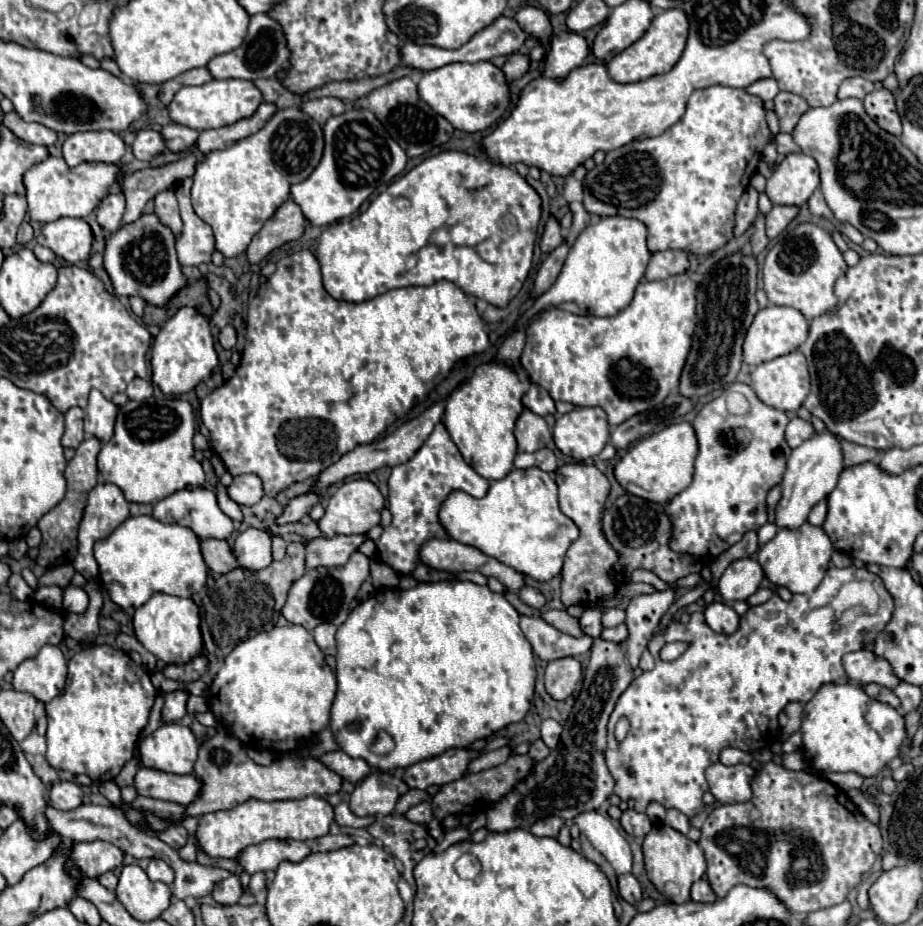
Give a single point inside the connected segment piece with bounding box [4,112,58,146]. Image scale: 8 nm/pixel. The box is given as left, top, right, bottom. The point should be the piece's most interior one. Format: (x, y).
(32, 133)

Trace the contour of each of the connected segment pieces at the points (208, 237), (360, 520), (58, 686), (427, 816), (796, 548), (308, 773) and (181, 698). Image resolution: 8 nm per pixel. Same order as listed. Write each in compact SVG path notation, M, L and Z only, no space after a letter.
M190 178L174 184L178 202L180 202L180 216L184 222L182 234L176 238L178 262L182 266L198 266L202 262L210 262L214 252L212 228L196 216L190 204L190 186L192 186Z
M352 480L342 484L326 502L326 512L318 522L318 528L326 538L334 538L338 534L366 534L372 526L380 522L380 512L384 508L384 496L370 480Z
M44 646L34 658L24 660L16 670L14 670L14 680L12 686L20 692L28 692L40 702L50 702L54 696L58 696L64 686L66 686L66 658L58 646Z
M420 802L420 804L412 806L404 816L416 824L428 824L432 820L432 808L428 802Z
M804 522L798 530L778 530L778 534L770 542L760 546L756 558L758 564L764 568L766 578L774 586L788 588L792 594L810 594L820 586L828 570L832 552L834 546L830 538L824 534L824 530Z
M218 730L210 740L200 744L194 774L202 780L202 794L192 802L186 812L190 816L202 816L216 810L234 808L250 798L256 800L292 800L306 796L330 796L342 788L342 776L332 772L320 758L282 758L270 766L256 764L228 730Z
M170 692L164 694L164 708L162 708L162 722L176 722L186 714L186 692Z

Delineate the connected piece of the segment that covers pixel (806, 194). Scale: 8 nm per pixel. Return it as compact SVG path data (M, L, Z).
M788 154L766 186L772 204L802 206L820 186L820 170L812 156Z

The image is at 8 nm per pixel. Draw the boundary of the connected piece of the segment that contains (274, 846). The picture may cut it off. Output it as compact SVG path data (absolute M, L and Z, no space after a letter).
M266 840L256 846L248 846L240 856L240 866L248 874L276 870L280 862L300 862L310 856L312 850L306 842L298 840Z

